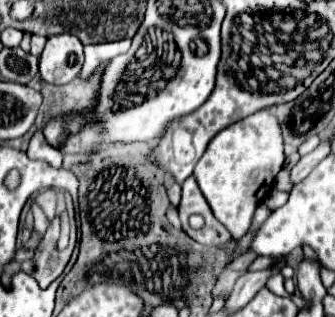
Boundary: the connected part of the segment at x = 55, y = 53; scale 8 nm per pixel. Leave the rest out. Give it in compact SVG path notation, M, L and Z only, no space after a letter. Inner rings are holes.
M71 33L53 35L47 39L39 57L41 79L53 85L65 85L73 81L83 65L83 45Z

